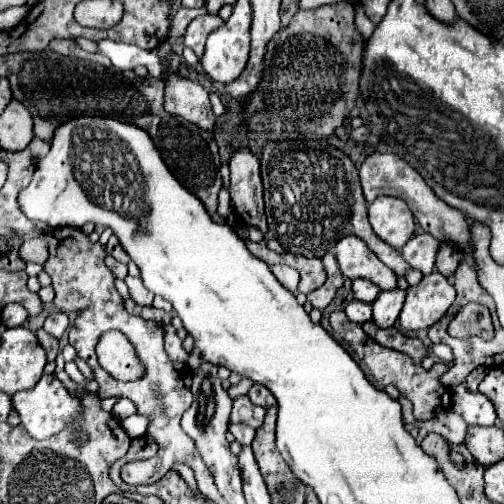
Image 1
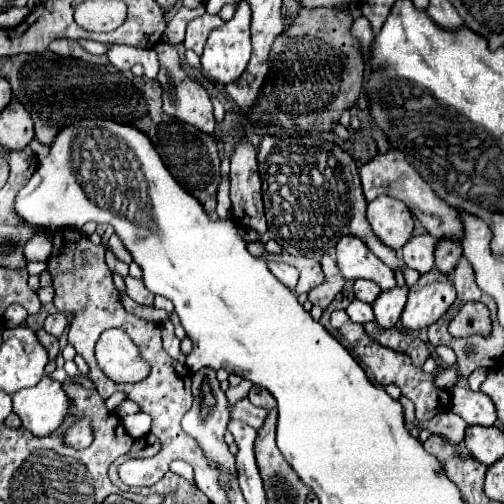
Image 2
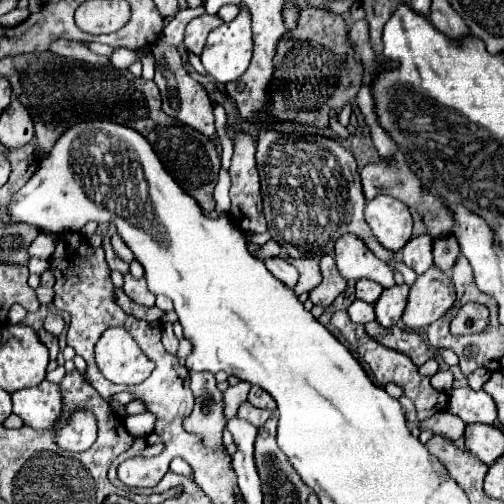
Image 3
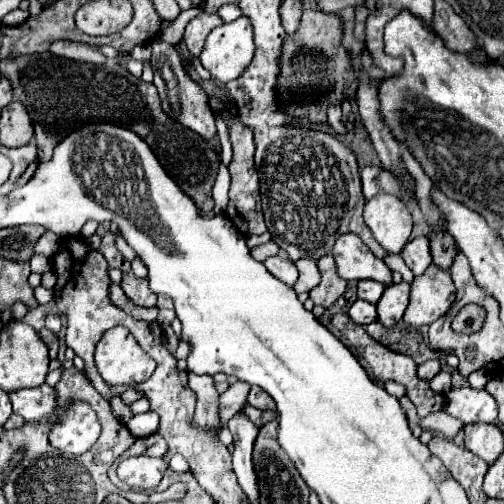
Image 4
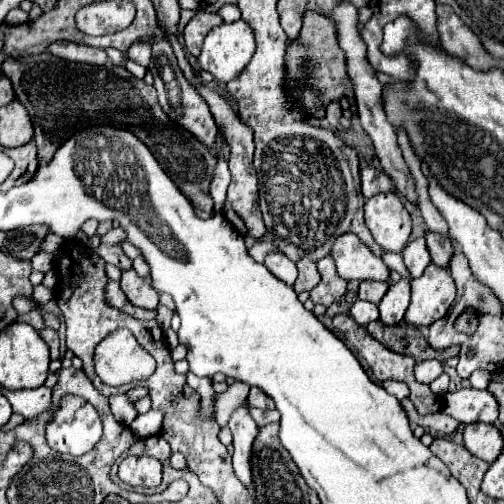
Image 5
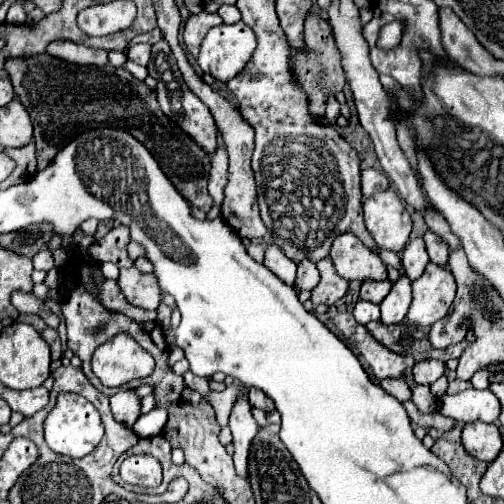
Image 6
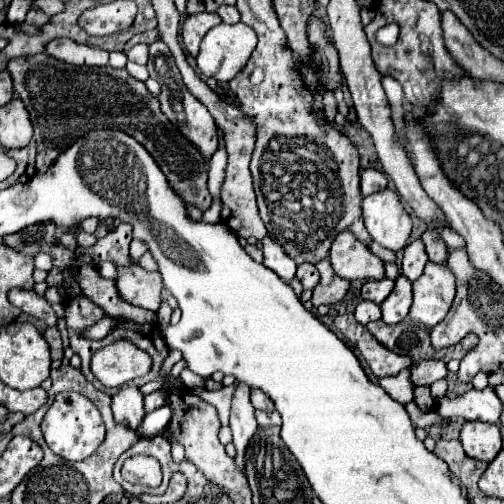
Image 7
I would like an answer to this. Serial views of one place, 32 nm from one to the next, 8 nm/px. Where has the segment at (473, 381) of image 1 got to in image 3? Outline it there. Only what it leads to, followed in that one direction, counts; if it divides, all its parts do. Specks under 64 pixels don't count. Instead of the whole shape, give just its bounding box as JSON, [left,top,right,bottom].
[468,368,490,390]

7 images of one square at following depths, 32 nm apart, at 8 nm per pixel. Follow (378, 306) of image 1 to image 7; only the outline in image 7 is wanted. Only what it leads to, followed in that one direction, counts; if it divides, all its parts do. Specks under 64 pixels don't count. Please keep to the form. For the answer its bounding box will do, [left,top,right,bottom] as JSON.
[382,276,412,324]

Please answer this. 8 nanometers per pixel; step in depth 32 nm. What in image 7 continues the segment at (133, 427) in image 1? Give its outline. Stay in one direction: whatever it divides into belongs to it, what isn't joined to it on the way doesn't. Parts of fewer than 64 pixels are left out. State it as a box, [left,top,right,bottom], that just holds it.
[138,406,172,436]

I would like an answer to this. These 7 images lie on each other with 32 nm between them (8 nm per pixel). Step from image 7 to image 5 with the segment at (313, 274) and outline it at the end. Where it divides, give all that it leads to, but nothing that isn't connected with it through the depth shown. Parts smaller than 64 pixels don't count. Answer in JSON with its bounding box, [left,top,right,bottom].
[293,258,320,292]

